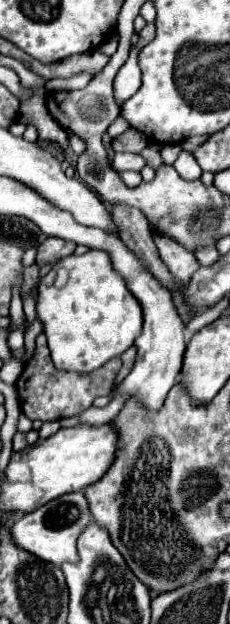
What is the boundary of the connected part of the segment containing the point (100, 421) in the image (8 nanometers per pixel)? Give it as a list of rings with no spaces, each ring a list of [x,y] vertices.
[[[115,393],[111,397],[111,403],[103,409],[97,409],[97,407],[89,407],[87,411],[83,411],[79,417],[81,417],[81,423],[89,423],[89,425],[105,425],[109,423],[111,419],[115,419],[119,415],[119,411],[123,409],[123,405],[127,403],[127,397],[129,395],[119,395]]]

